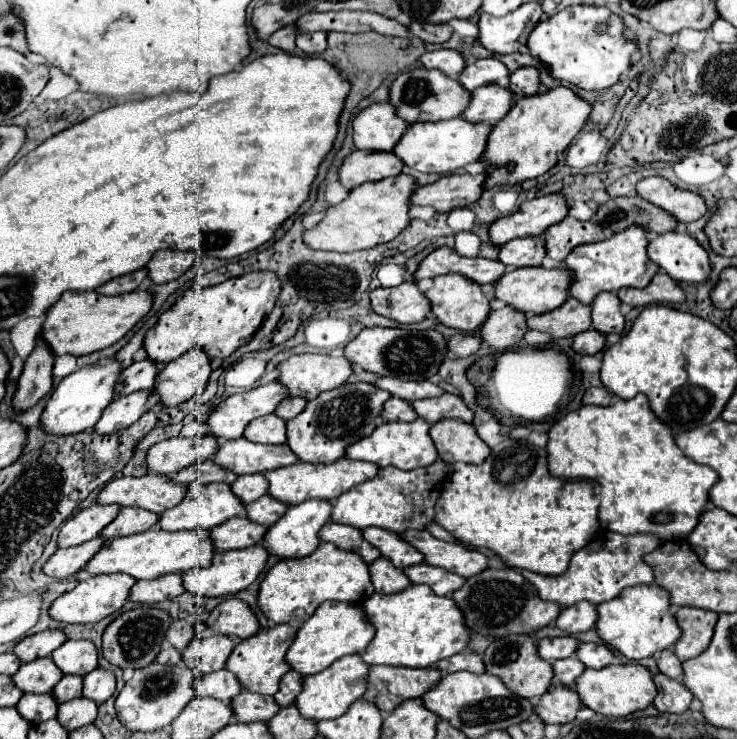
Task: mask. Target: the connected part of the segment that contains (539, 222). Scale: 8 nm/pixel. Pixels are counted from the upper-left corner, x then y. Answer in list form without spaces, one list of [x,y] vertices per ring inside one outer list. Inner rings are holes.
[[[561,192],[527,200],[515,214],[503,216],[491,224],[491,240],[501,246],[513,238],[541,236],[549,226],[559,224],[567,214],[569,204]]]

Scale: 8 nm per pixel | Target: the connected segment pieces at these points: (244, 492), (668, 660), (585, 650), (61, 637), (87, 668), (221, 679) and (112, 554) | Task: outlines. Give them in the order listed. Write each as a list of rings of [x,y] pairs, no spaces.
[[[249,474],[249,476],[239,476],[233,484],[231,490],[245,502],[255,502],[269,490],[269,482],[265,480],[263,474]]]
[[[667,648],[667,650],[663,650],[663,652],[659,654],[657,666],[659,666],[659,670],[661,670],[663,674],[667,674],[667,676],[671,676],[671,678],[675,678],[675,680],[683,680],[681,662],[679,662],[679,658],[675,656],[675,652],[673,652],[671,648]]]
[[[587,642],[587,644],[581,644],[577,648],[577,654],[575,654],[587,668],[605,668],[613,662],[615,654],[611,652],[611,648],[607,644],[593,644],[593,642]]]
[[[45,630],[45,632],[23,638],[15,646],[13,652],[21,658],[21,662],[31,662],[37,658],[51,656],[53,650],[57,650],[65,640],[67,640],[67,636],[63,630]]]
[[[67,640],[63,646],[63,660],[69,666],[59,666],[63,674],[89,674],[97,668],[97,646],[89,640]]]
[[[227,668],[217,670],[213,674],[205,674],[201,684],[197,682],[197,694],[211,696],[211,698],[217,698],[223,702],[233,700],[233,696],[237,696],[237,692],[241,692],[241,690],[243,690],[241,682]]]
[[[161,528],[145,530],[133,536],[113,538],[109,540],[93,560],[85,566],[89,574],[111,574],[111,572],[125,572],[131,574],[135,580],[153,580],[163,574],[183,574],[195,566],[209,566],[213,560],[215,548],[213,540],[207,530],[179,530],[179,532],[165,532]]]

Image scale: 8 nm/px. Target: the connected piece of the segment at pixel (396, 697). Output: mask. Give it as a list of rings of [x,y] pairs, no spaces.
[[[369,668],[365,700],[375,702],[381,712],[389,714],[395,706],[409,698],[421,698],[441,680],[437,668]]]

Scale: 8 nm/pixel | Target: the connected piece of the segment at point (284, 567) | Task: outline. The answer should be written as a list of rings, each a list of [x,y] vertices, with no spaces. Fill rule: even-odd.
[[[321,542],[317,550],[305,558],[283,558],[263,578],[259,588],[259,608],[275,624],[301,626],[325,600],[361,602],[373,594],[369,566],[349,550],[341,550],[331,542]]]

